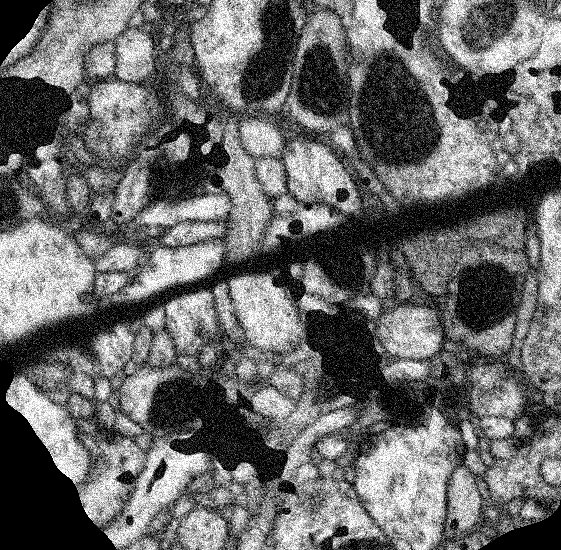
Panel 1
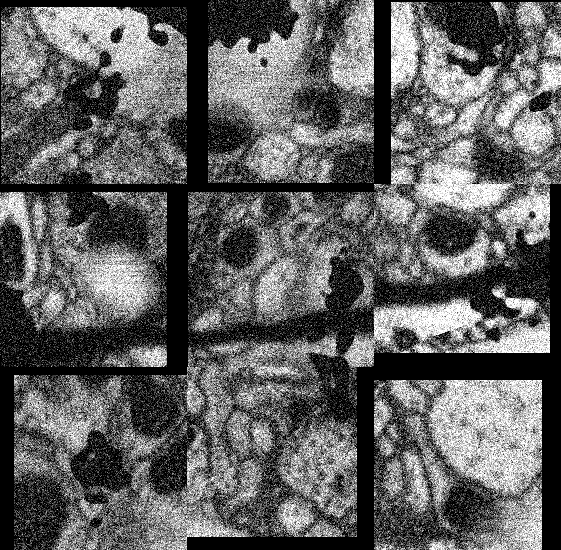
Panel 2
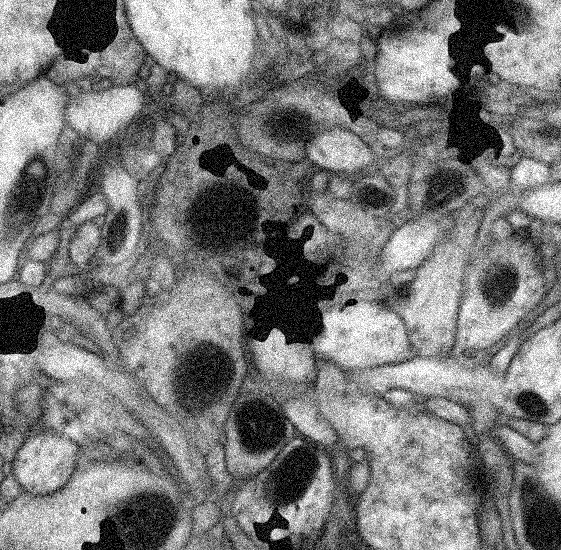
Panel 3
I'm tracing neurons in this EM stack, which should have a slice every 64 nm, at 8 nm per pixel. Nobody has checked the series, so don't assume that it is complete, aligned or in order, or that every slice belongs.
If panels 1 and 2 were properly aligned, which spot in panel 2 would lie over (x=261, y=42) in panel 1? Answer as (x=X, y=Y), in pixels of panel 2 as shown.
(x=186, y=479)

